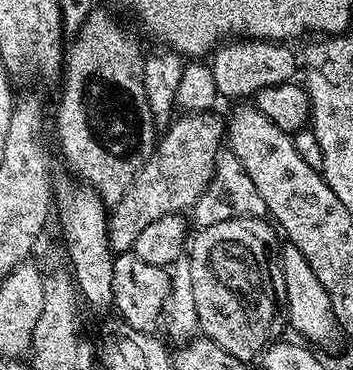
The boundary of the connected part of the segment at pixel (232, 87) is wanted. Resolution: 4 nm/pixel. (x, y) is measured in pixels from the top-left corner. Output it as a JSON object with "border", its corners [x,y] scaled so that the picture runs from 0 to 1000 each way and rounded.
{"border":[[[660,100],[623,119],[595,149],[595,178],[615,259],[635,257],[654,273],[691,273],[722,262],[765,230],[799,230],[830,211],[844,192],[844,149],[824,138],[805,111],[765,105],[697,105]]]}

